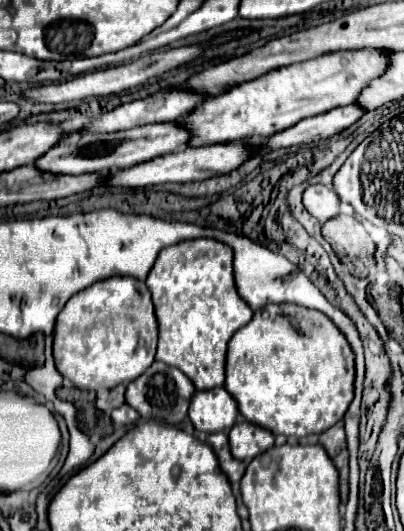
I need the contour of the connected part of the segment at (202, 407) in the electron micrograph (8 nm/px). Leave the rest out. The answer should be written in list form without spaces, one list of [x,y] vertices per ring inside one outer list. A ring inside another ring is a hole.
[[[212,388],[196,392],[188,410],[196,430],[222,432],[232,428],[238,416],[238,404],[226,388]]]

